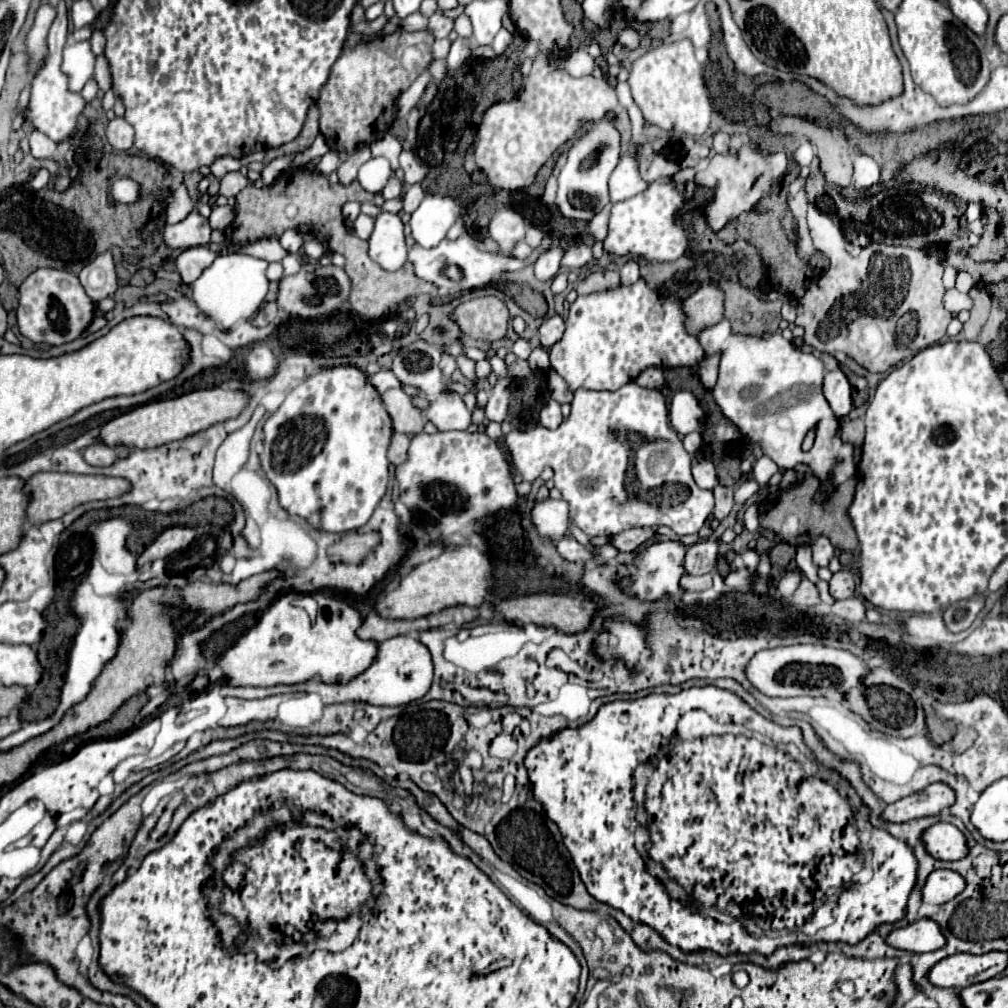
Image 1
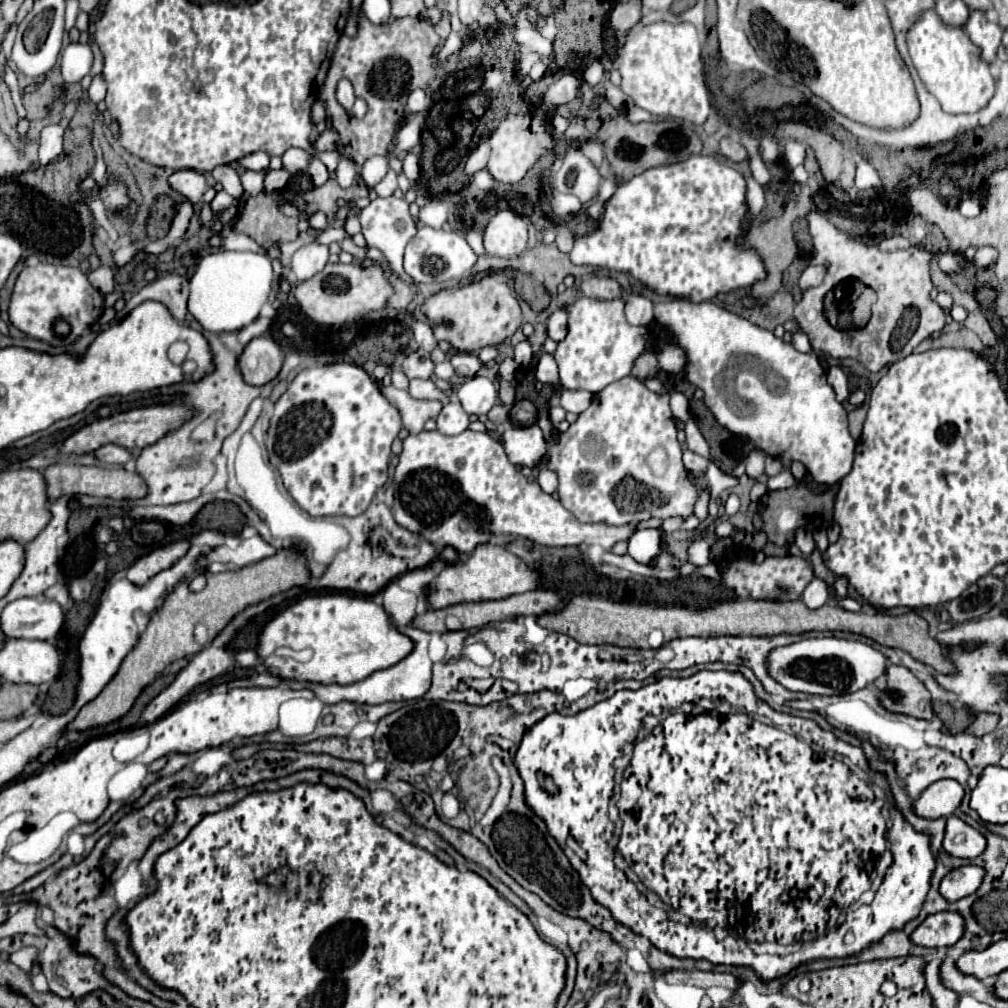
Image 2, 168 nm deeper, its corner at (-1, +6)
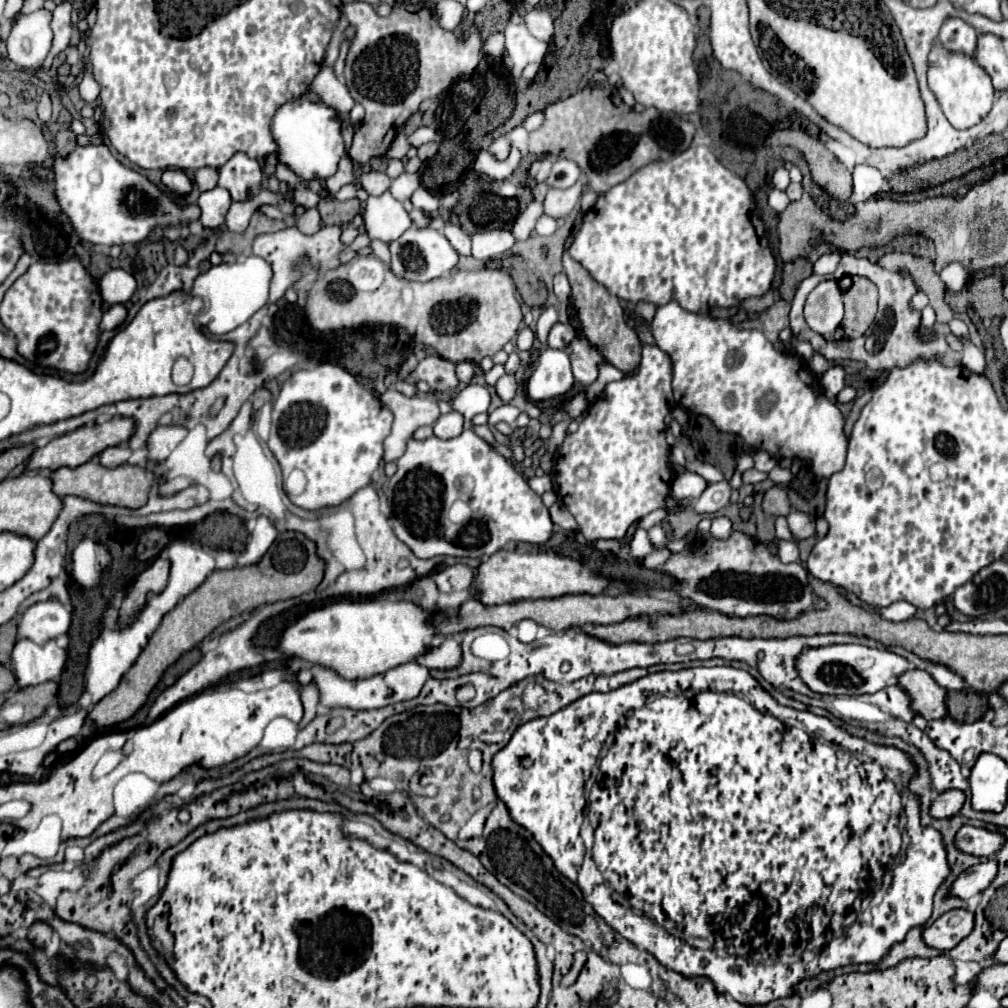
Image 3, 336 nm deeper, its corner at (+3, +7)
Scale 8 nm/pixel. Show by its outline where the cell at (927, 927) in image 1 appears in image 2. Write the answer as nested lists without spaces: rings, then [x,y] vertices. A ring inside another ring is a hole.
[[[942,911],[924,919],[912,933],[912,941],[922,947],[952,947],[964,935],[964,917],[954,911]]]

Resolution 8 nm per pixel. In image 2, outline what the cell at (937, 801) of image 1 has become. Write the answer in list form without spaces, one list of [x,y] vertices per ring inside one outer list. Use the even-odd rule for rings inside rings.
[[[942,779],[932,783],[918,801],[914,801],[914,811],[924,819],[940,819],[952,815],[964,797],[964,787],[958,781]]]

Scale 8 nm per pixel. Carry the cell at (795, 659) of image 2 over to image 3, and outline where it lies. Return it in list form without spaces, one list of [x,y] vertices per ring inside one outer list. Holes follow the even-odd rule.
[[[830,644],[820,648],[804,648],[796,658],[796,672],[802,682],[818,694],[872,694],[888,686],[888,682],[910,668],[908,660],[880,648],[862,644]]]

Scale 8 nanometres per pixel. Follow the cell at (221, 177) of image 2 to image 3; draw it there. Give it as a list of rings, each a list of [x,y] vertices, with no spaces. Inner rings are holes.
[[[242,152],[232,156],[228,164],[220,166],[218,174],[220,174],[218,186],[226,188],[232,200],[244,200],[248,192],[256,194],[260,190],[260,182],[262,182],[260,164],[255,159],[244,156]]]

